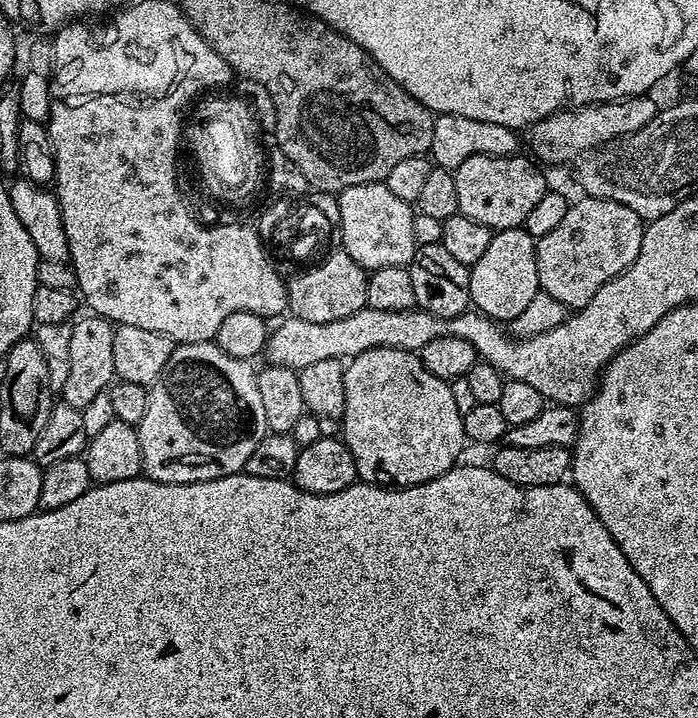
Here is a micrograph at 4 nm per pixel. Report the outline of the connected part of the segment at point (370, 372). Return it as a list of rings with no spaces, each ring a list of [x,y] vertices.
[[[375,348],[374,350],[366,350],[362,354],[351,357],[351,359],[347,361],[344,369],[344,385],[346,386],[346,406],[344,407],[342,417],[342,425],[344,424],[342,439],[354,458],[357,477],[359,477],[363,483],[407,488],[413,484],[430,482],[434,478],[446,474],[451,468],[457,467],[459,460],[456,459],[459,458],[460,451],[466,447],[464,418],[460,415],[458,405],[454,403],[451,383],[442,378],[438,378],[434,374],[430,374],[430,370],[426,370],[426,366],[421,362],[417,353],[398,350],[397,348]]]

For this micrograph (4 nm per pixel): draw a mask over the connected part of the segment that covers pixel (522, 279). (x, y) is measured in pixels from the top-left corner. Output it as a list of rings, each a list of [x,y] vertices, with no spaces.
[[[523,226],[501,228],[486,246],[482,258],[470,265],[471,307],[497,322],[511,322],[542,291],[536,261],[536,240]]]

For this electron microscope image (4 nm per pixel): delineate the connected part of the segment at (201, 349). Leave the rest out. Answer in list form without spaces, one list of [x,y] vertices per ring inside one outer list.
[[[215,342],[176,344],[173,347],[170,362],[166,362],[160,377],[148,388],[146,414],[142,414],[142,422],[135,425],[138,442],[142,446],[142,462],[144,463],[142,472],[147,479],[157,480],[163,484],[193,484],[194,482],[206,482],[207,480],[235,476],[244,472],[246,458],[250,458],[250,454],[254,454],[254,446],[258,446],[258,442],[262,442],[262,438],[269,433],[266,410],[262,406],[262,397],[258,394],[257,369],[252,367],[253,365],[249,361],[232,358],[230,354],[226,354],[226,350],[222,350]]]

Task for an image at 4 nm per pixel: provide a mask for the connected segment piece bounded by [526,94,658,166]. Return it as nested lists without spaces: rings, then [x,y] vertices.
[[[651,95],[626,96],[623,100],[602,100],[594,104],[581,104],[579,108],[566,108],[555,112],[526,129],[526,144],[532,147],[531,155],[541,165],[564,164],[567,160],[579,161],[585,154],[599,150],[631,132],[642,130],[656,117],[658,104]]]

